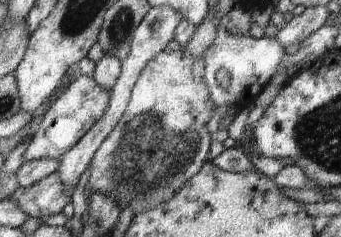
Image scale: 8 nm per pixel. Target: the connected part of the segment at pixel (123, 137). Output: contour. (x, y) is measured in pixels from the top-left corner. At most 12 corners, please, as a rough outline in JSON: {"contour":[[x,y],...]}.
{"contour":[[162,51],[92,157],[88,196],[138,215],[206,163],[202,57]]}

